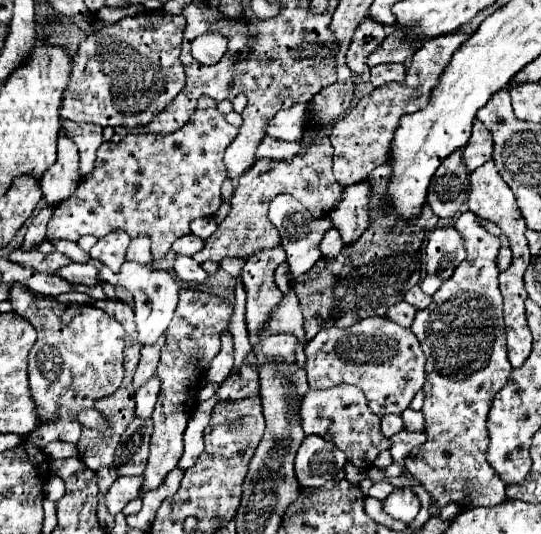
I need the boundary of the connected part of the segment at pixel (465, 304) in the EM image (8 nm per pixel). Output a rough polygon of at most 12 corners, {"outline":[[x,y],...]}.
{"outline":[[468,257],[418,311],[426,443],[406,469],[438,509],[494,507],[486,415],[508,383],[496,257]]}

